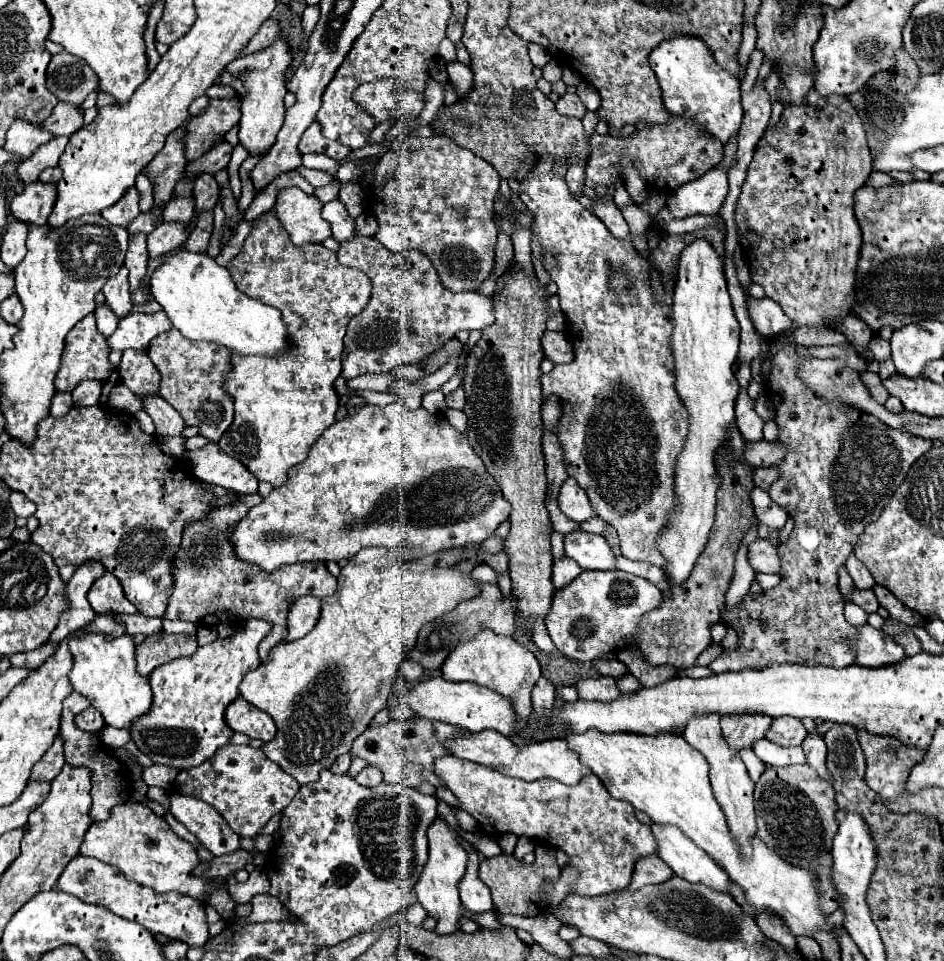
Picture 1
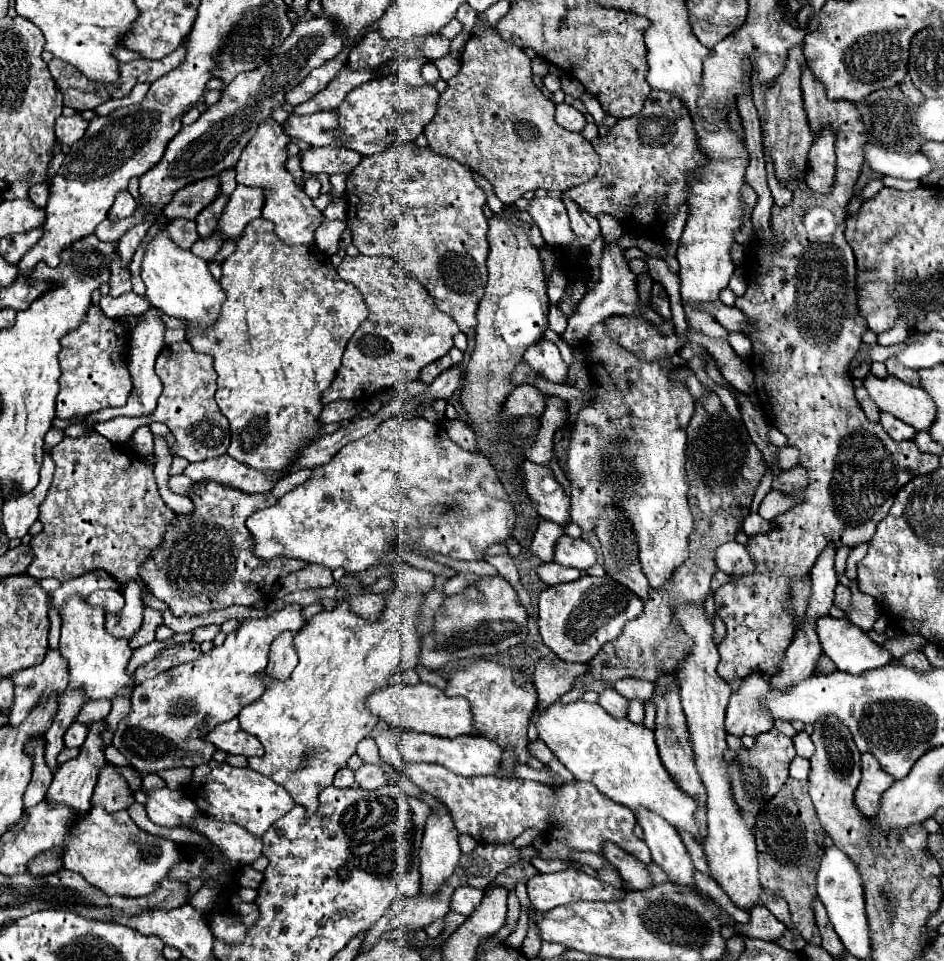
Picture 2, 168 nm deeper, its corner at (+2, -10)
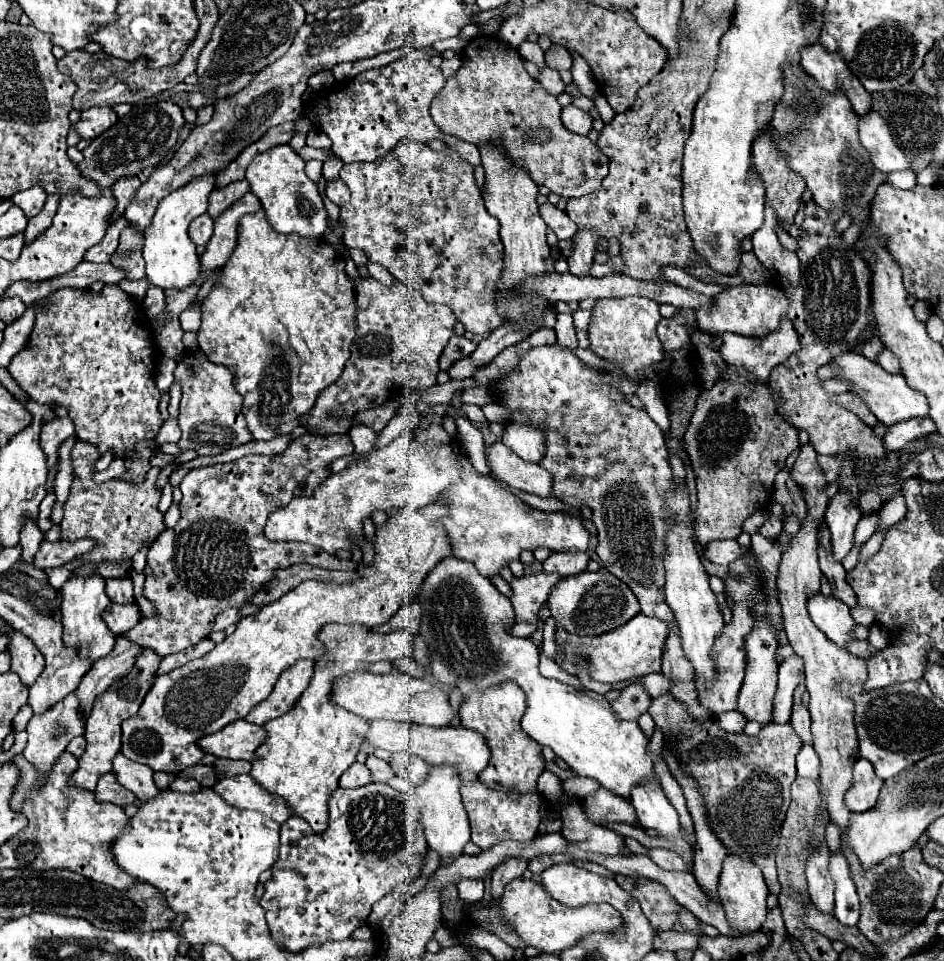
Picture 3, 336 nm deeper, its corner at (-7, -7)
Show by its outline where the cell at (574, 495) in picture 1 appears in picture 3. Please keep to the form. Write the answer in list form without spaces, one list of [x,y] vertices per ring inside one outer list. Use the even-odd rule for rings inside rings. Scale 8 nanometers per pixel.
[[[494,443],[488,447],[488,463],[492,475],[496,475],[506,485],[538,495],[538,497],[554,497],[554,477],[542,465],[528,463],[514,455],[504,443]]]

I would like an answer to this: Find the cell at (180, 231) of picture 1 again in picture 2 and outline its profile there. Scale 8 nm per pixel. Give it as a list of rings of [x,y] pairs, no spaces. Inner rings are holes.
[[[185,218],[173,220],[169,226],[169,236],[173,242],[177,242],[177,246],[189,250],[199,238],[199,234],[195,230],[195,220],[185,220]]]

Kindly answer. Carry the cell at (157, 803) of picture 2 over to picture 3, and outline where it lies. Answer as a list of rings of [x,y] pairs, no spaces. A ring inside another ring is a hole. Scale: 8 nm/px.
[[[118,753],[114,757],[114,773],[118,777],[118,781],[128,787],[132,793],[136,793],[136,797],[140,801],[150,801],[154,799],[160,789],[156,787],[154,779],[152,779],[152,769],[142,765],[142,763],[136,763],[136,761],[130,761],[128,757],[124,757],[122,753]]]

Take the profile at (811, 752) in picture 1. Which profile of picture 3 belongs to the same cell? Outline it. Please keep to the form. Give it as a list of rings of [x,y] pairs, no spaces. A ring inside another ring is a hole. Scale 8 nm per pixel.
[[[794,705],[790,725],[794,727],[796,735],[800,737],[802,743],[812,743],[812,733],[810,733],[810,713],[804,705]]]

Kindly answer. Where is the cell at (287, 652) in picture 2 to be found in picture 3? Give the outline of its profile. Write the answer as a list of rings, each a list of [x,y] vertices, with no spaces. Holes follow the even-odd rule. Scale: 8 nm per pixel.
[[[310,659],[296,661],[280,675],[274,691],[246,715],[246,721],[262,725],[286,713],[286,709],[290,709],[294,701],[298,701],[298,695],[302,695],[304,687],[310,683],[312,673],[314,673],[314,661]]]

